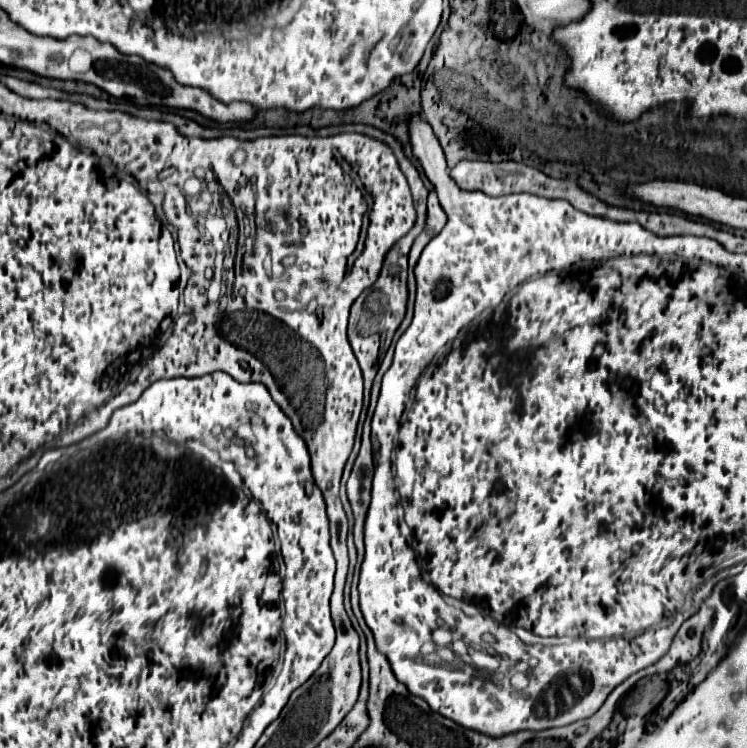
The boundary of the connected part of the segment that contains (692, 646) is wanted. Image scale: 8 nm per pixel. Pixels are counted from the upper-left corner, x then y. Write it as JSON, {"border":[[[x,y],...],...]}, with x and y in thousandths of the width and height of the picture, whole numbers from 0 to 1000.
{"border":[[[941,807],[930,824],[917,829],[914,837],[909,840],[896,872],[874,890],[874,901],[896,898],[904,890],[928,882],[938,872],[938,853],[941,853],[944,837],[954,829],[954,821],[957,821],[957,816],[949,813],[946,807]]]}

